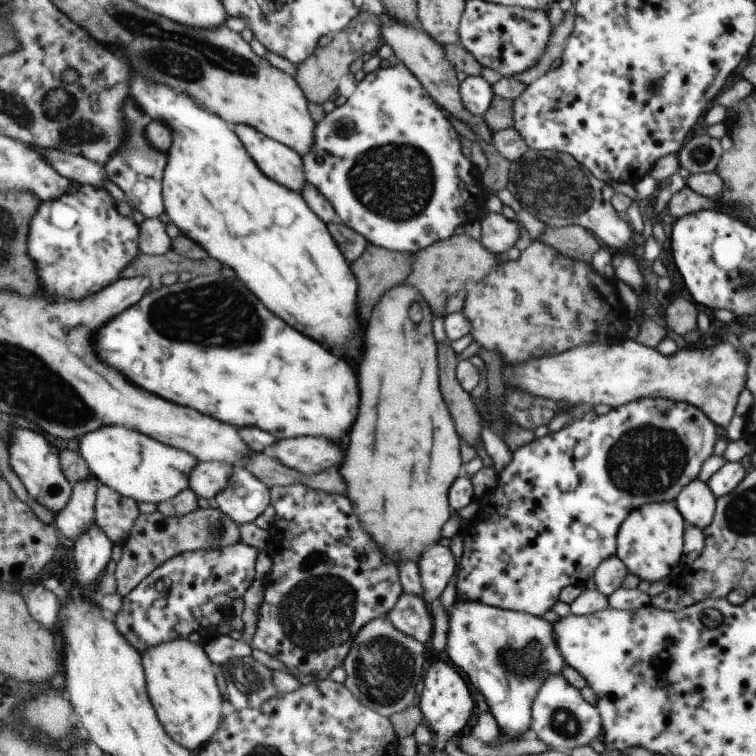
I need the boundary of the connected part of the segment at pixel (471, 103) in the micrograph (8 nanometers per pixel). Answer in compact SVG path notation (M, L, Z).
M469 75L460 82L460 100L469 114L482 116L488 109L493 96L490 85L481 75Z

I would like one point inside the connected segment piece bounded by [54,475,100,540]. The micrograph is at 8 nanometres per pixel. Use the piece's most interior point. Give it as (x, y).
(77, 517)

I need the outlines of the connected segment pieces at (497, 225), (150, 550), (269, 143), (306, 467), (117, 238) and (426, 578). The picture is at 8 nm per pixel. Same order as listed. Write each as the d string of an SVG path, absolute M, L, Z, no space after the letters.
M486 211L483 218L479 218L479 242L491 250L493 254L501 254L509 250L519 238L518 220L505 218L499 212Z
M202 508L189 512L187 516L170 517L157 510L139 513L128 542L124 542L123 556L116 568L117 592L122 595L132 593L159 566L188 551L219 549L242 542L240 524L237 524L220 508Z
M245 123L232 127L257 166L260 166L269 178L293 192L303 194L305 185L309 182L305 176L304 158L297 150L277 139L269 138L269 135Z
M301 436L279 440L266 451L279 462L283 462L287 468L303 474L319 474L343 462L343 450L339 450L339 446L327 438Z
M73 182L67 194L41 202L37 214L33 216L29 230L29 254L36 262L38 274L47 290L53 294L51 299L83 300L92 294L101 292L107 286L121 280L121 274L141 254L140 225L133 221L133 216L123 216L117 212L115 199L101 186Z
M437 543L426 549L416 563L421 582L421 598L431 604L438 598L455 572L453 554L448 546Z

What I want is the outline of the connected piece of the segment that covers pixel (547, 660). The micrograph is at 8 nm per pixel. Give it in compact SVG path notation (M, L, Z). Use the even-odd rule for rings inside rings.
M456 598L448 613L446 645L442 657L455 666L473 683L473 688L483 695L497 723L502 740L518 739L528 734L531 725L531 706L545 678L557 674L565 665L564 657L556 645L555 627L540 616L526 612L501 609L483 602Z

